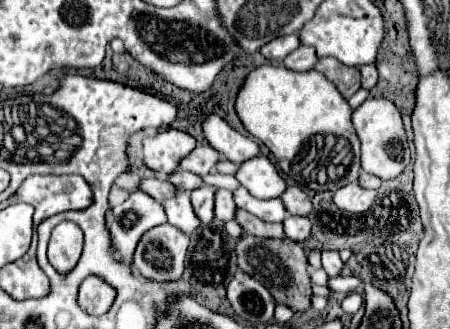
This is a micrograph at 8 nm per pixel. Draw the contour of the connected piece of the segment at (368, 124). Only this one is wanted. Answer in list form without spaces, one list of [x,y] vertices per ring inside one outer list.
[[[369,97],[363,105],[353,109],[353,127],[361,141],[361,167],[363,171],[387,181],[397,177],[409,165],[409,145],[403,129],[401,113],[389,99]]]

